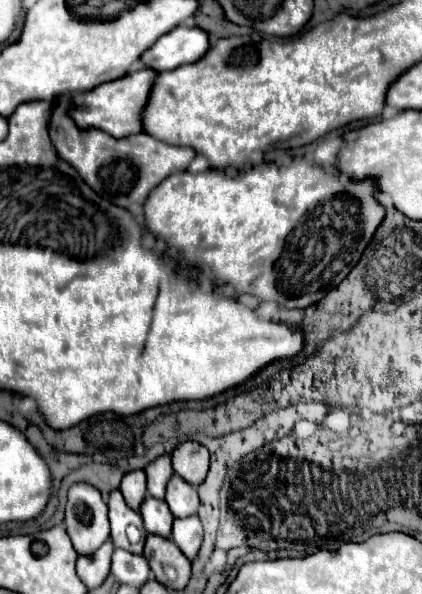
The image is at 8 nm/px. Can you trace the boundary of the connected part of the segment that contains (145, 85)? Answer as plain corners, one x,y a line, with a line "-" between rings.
140,68
124,78
104,82
88,92
78,92
72,98
70,116
74,118
74,122
80,128
100,128
100,130
106,130
108,134
112,134
114,138
138,134
144,128
140,124
140,116
144,116
144,104
148,104
148,92
152,92
152,84
156,82
156,76
160,76
160,74
144,72
144,68

